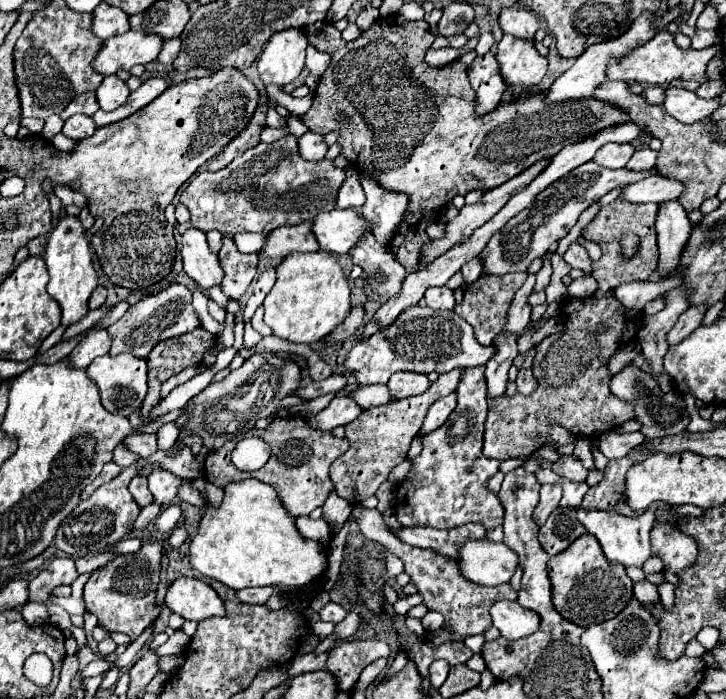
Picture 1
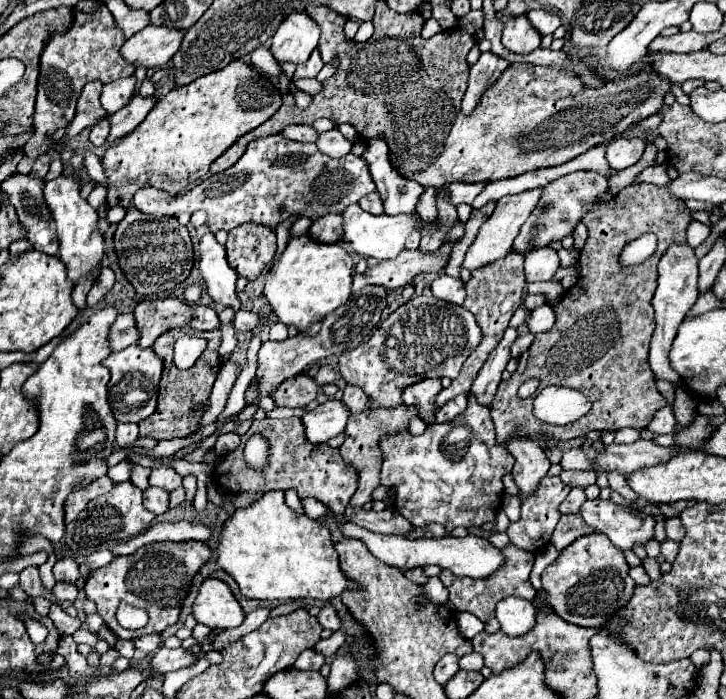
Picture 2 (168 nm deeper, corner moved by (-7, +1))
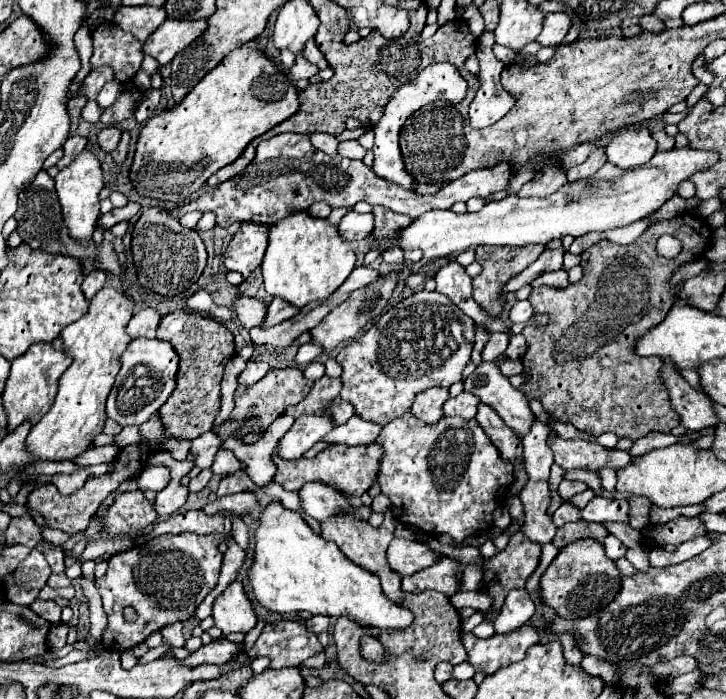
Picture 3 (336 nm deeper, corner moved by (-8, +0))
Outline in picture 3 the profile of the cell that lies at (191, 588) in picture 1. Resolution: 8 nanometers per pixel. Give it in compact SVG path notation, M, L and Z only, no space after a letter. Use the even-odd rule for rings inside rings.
M231 582L225 588L225 592L215 600L213 618L215 618L215 626L221 628L223 634L229 632L247 634L257 624L257 614L241 582Z

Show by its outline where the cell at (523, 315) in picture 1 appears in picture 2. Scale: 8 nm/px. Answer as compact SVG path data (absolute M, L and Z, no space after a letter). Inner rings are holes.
M508 327L504 331L504 337L502 341L498 343L498 347L490 353L488 361L484 363L484 367L480 369L474 385L472 385L472 393L476 395L476 399L480 399L480 403L492 403L492 397L494 397L494 391L498 389L498 383L500 383L500 375L502 371L506 369L508 361L510 361L510 347L512 343L518 339L518 329L514 327Z

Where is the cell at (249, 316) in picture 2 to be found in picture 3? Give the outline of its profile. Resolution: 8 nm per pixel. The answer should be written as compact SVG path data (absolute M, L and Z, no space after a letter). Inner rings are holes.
M277 296L277 298L269 304L269 312L267 312L267 320L265 320L263 328L273 326L273 324L281 324L281 322L285 322L287 318L293 318L295 314L299 314L299 308L295 308L295 306L289 304L289 302L283 302L283 298Z

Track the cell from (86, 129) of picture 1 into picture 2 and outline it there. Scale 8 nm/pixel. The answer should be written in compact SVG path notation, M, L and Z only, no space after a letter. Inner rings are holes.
M100 119L96 125L90 127L90 141L94 145L102 145L106 141L106 137L108 137L108 131L110 131L108 119Z

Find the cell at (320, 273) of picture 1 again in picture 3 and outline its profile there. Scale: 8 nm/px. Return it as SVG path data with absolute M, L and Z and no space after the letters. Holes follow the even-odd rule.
M307 210L293 212L269 226L269 246L261 264L265 290L285 298L297 308L313 300L327 300L355 268L355 252L349 242L343 242L339 228L323 218L313 218Z

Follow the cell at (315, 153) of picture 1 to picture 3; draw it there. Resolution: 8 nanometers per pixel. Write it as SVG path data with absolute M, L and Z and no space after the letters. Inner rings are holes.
M355 140L341 142L341 144L339 144L339 150L341 150L341 156L345 156L345 158L351 160L362 160L365 156L365 152L367 152L367 150L365 150L359 142L355 142Z

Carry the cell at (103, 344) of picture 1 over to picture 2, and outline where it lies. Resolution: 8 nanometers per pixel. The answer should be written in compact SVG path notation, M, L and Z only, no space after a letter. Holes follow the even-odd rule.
M132 313L126 315L118 315L116 321L112 323L110 331L108 331L108 343L110 343L110 351L122 351L128 345L138 341L138 329L134 327L134 317Z

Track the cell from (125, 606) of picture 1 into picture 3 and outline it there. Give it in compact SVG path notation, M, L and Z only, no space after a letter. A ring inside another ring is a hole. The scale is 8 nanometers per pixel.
M165 534L165 536L157 536L141 546L133 546L131 550L113 554L109 558L109 566L107 566L107 574L99 580L95 580L95 586L103 598L103 608L107 612L109 624L107 630L103 632L103 648L105 650L113 650L113 652L123 652L123 650L131 650L137 644L145 642L145 638L153 632L159 632L163 626L173 624L173 622L185 622L193 616L195 608L203 602L203 598L215 588L217 578L219 578L219 570L221 570L221 562L223 562L223 552L219 552L219 544L225 540L225 536L221 534L207 534L207 536L199 536L199 534ZM131 606L137 612L137 618L133 622L127 622L123 618L123 608Z

